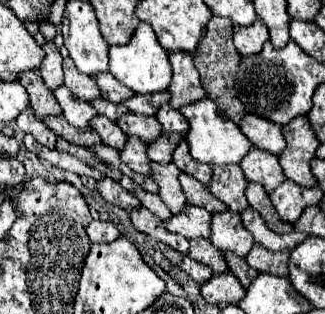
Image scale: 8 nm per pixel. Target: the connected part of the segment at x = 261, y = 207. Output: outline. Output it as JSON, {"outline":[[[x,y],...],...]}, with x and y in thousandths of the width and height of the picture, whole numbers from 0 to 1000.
{"outline":[[[763,583],[757,627],[763,627],[769,659],[788,666],[788,672],[812,691],[818,717],[825,717],[843,742],[892,742],[892,736],[905,736],[905,717],[898,717],[898,710],[880,710],[880,704],[868,704],[868,697],[855,691],[849,666],[843,666],[843,653],[837,653],[837,640],[831,640],[831,627],[825,627],[825,608],[818,608],[800,583]]]}

